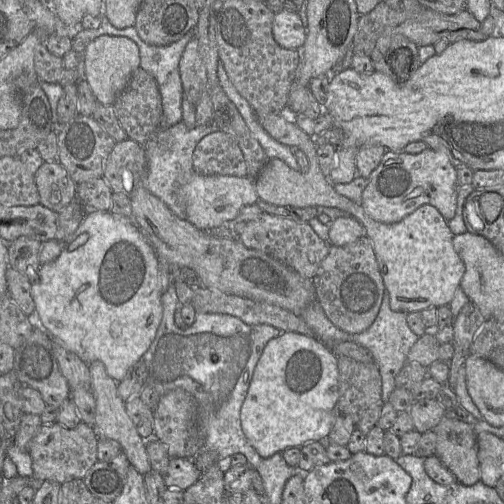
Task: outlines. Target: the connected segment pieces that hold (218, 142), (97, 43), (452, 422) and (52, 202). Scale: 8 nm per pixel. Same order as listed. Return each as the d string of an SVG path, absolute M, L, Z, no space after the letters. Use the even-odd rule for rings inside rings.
M222 131L204 136L192 155L195 173L202 175L247 176L247 166L237 142Z
M100 35L93 39L85 49L85 80L96 100L104 105L113 105L139 65L140 57L136 43L124 36Z
M444 416L432 431L437 436L435 455L457 482L465 486L477 483L480 480L477 435L472 425Z
M44 161L35 173L35 183L39 204L57 213L76 199L77 184L58 161Z

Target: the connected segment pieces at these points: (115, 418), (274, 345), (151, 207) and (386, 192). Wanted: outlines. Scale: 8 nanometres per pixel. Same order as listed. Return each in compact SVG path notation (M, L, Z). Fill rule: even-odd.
M94 361L88 365L88 368L91 377L90 390L93 393L96 403L95 423L93 425L95 434L98 438L117 441L130 465L141 475L146 475L152 470L147 454L147 441L138 434L133 422L127 415L125 401L118 395L118 383L107 375L102 362Z
M282 332L265 345L257 361L247 394L240 410L244 435L262 458L282 453L288 448L301 448L312 442L325 442L335 419L339 397L337 356L315 337L295 332Z
M143 185L134 192L130 200L131 218L154 249L159 261L192 269L201 286L278 306L297 316L301 316L316 299L311 279L301 277L293 269L260 251L246 248L238 239L217 238L199 230L187 220L176 216Z
M430 147L418 154L385 151L368 178L361 206L370 218L385 224L401 221L424 204L434 206L446 221L450 221L456 211L457 191L456 167L444 152Z

